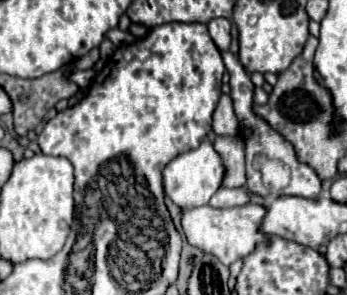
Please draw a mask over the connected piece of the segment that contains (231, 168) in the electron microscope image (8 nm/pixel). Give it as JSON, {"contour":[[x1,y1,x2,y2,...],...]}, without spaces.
{"contour":[[218,136,214,142,214,150,218,150,222,164,226,166,226,178,222,178,222,186,238,188,246,184,244,172,244,142,240,136]]}

